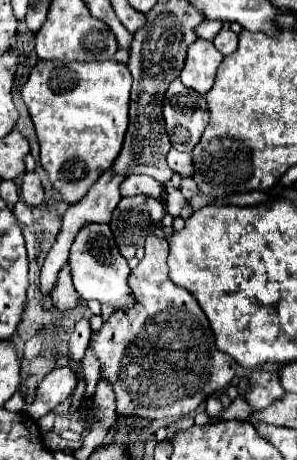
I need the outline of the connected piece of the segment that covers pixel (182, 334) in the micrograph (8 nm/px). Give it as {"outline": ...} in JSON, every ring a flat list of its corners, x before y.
{"outline":[[151,235,145,241,145,257,131,271,129,285,137,297,137,305,127,311,115,311,101,331,91,337,91,349,101,363,101,375,113,385,117,395,117,413,121,415,153,415,153,419,179,419,191,415,211,393,229,387,237,373,237,361,219,351,209,321,197,299,183,287,175,285,167,275,169,243]]}

